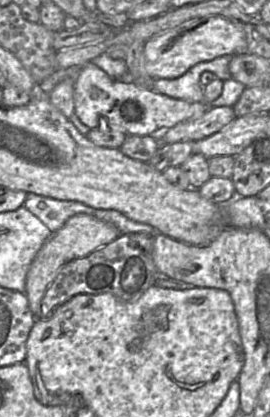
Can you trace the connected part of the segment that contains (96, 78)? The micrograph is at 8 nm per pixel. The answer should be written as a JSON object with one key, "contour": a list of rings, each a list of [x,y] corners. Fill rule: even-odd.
{"contour":[[[87,63],[74,81],[75,115],[90,130],[103,128],[120,130],[126,135],[154,136],[177,124],[201,117],[209,108],[204,102],[186,102],[110,78],[104,71]]]}

